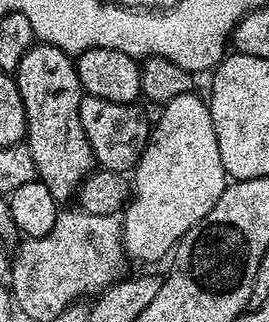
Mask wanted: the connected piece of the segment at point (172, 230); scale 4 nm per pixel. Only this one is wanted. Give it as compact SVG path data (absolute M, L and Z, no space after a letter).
M191 92L176 95L163 107L157 126L151 129L144 152L132 172L132 199L122 214L121 228L125 253L132 259L154 262L173 251L181 237L213 209L228 185L228 175L222 166L218 151L217 134L214 132L211 107Z

